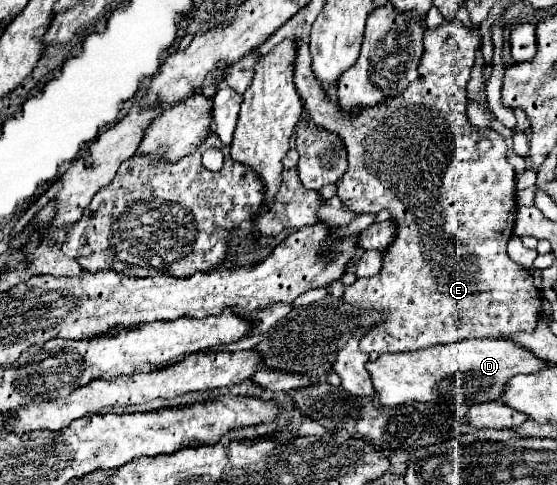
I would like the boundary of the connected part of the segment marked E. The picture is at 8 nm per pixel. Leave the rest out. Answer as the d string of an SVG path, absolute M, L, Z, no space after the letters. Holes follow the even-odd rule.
M452 21L452 23L444 23L440 27L434 29L424 29L424 53L422 59L418 63L418 73L420 77L416 81L410 83L410 87L406 91L402 91L398 97L394 99L386 99L384 103L370 107L370 109L362 109L354 119L344 119L340 113L340 107L336 103L330 103L324 97L324 89L316 83L312 69L310 69L310 51L308 45L304 41L296 41L296 61L294 61L294 85L296 91L304 103L306 113L310 115L310 119L324 127L330 133L336 133L348 153L348 169L346 175L342 175L342 179L338 181L338 197L342 201L350 203L352 211L358 213L378 213L382 209L388 209L392 215L392 221L396 225L396 237L394 241L388 245L388 249L384 251L384 259L382 259L382 269L378 275L366 277L366 279L356 279L350 287L346 287L344 291L344 301L362 309L362 311L378 311L384 313L384 321L380 325L374 325L362 339L360 339L360 351L362 353L398 353L398 351L416 351L420 347L432 347L432 345L442 345L442 343L452 343L452 341L460 341L460 339L470 338L494 338L499 339L502 336L509 336L517 332L533 333L536 327L536 319L540 315L540 291L534 287L532 283L532 275L528 269L516 265L508 253L506 253L506 243L512 237L514 231L514 199L516 199L516 183L514 183L514 169L506 159L506 145L504 145L504 137L498 135L494 129L480 129L474 127L468 119L466 113L466 83L470 77L470 69L476 61L476 53L482 47L482 37L480 37L480 27L466 27L460 21ZM488 137L492 141L492 149L488 155L478 155L474 151L474 145L478 139Z

